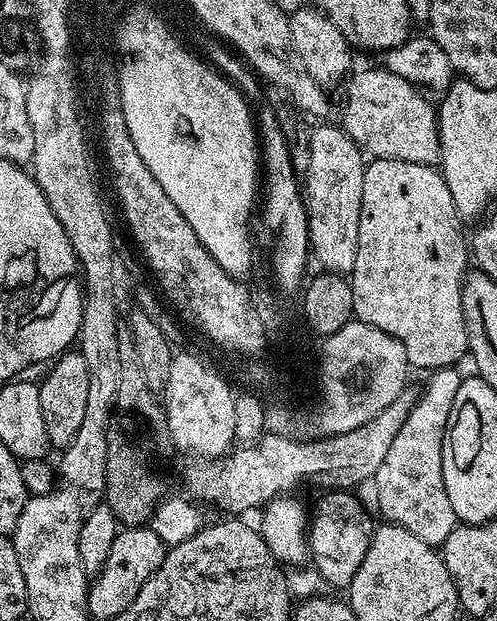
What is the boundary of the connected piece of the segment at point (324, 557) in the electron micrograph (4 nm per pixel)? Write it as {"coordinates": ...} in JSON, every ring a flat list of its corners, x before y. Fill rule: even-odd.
{"coordinates":[[331,490,319,503,309,518,307,548,310,565,321,575,331,588,350,587,365,552,369,552,371,535,375,532,376,523,371,522,372,511,366,510,354,493,346,490]]}

